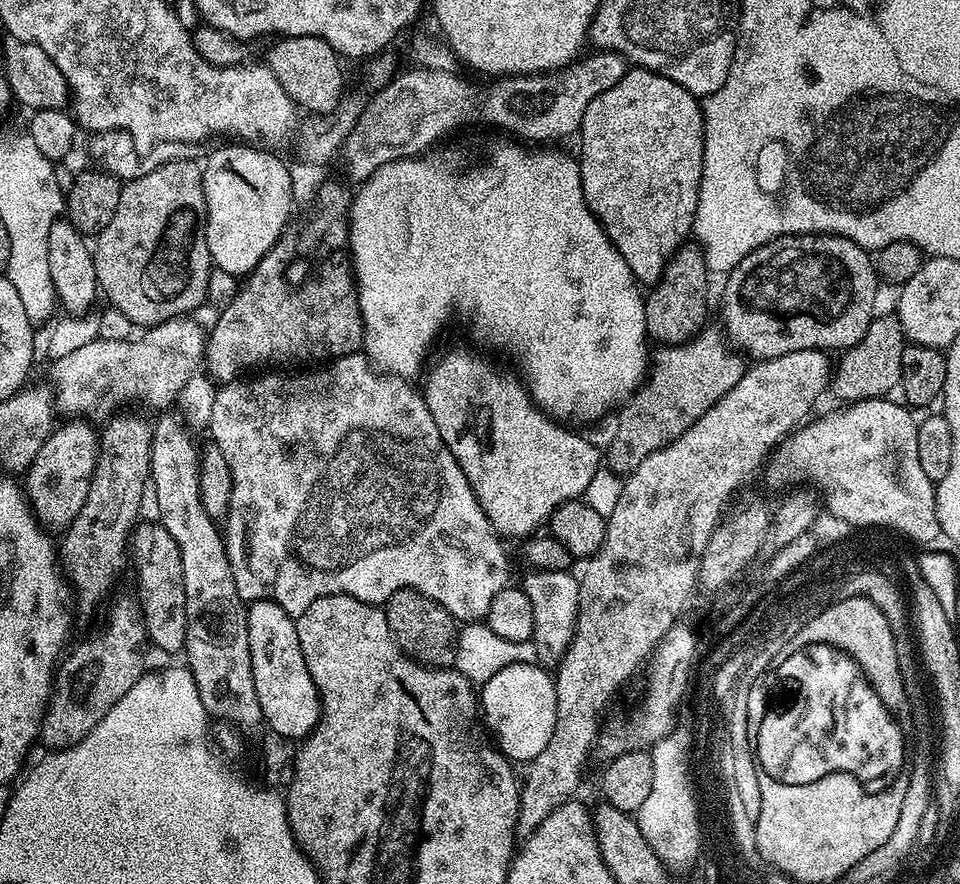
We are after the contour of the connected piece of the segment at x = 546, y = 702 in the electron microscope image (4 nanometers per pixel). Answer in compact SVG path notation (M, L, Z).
M517 662L498 670L482 684L478 700L482 705L487 723L492 723L491 731L496 731L498 747L509 761L529 762L542 753L554 734L556 718L556 682L539 663Z

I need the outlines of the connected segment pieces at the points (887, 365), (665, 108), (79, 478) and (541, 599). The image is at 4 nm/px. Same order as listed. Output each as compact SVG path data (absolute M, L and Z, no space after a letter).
M877 314L873 316L866 334L853 346L843 349L844 356L835 361L830 377L830 392L840 399L840 402L855 402L858 400L879 400L895 393L900 386L902 374L902 350L906 337L900 320L894 314Z
M629 67L628 73L621 80L614 82L614 86L610 86L608 90L602 90L602 94L595 96L590 102L590 106L586 106L586 114L582 114L580 123L579 140L578 163L584 197L596 215L596 219L600 221L601 226L611 238L613 246L620 252L627 253L629 251L628 244L636 244L636 248L640 252L648 252L651 248L660 248L664 244L663 255L665 257L673 256L676 249L681 248L693 235L692 223L696 221L696 211L698 210L698 194L702 182L704 158L704 109L701 108L699 99L691 96L681 84L662 74L652 72L648 68Z
M68 418L65 421L61 428L60 425L53 427L46 442L42 442L42 450L34 454L34 462L26 473L26 499L32 505L35 519L59 530L67 529L74 518L78 518L78 510L82 510L82 502L86 502L86 494L90 494L90 478L102 439L101 433L96 433L87 419Z
M535 569L529 571L530 573L524 581L522 581L522 587L524 592L530 598L531 606L532 606L532 632L534 635L534 652L537 652L540 657L538 657L539 663L544 666L549 666L548 664L555 665L557 662L561 661L568 647L571 645L572 636L575 634L576 628L576 616L579 614L579 584L580 581L574 575L574 577L570 574L571 571L565 570L544 570L544 569Z

